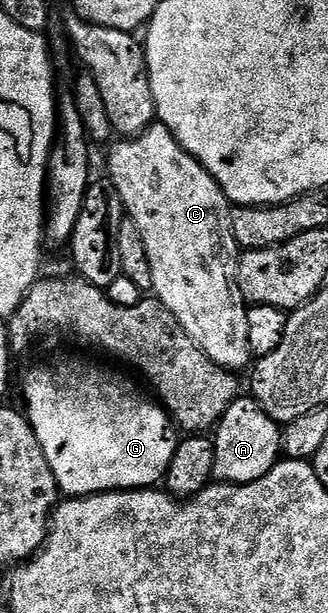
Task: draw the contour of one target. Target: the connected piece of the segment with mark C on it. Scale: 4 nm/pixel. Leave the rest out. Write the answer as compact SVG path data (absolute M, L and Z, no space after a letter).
M153 124L148 127L148 131L144 134L138 134L135 138L118 142L111 147L113 150L108 154L107 177L116 185L118 194L122 196L125 215L135 224L138 232L142 232L142 244L146 244L146 256L150 256L150 272L154 272L154 284L151 293L154 295L155 301L162 303L176 317L178 324L182 324L182 328L186 328L190 340L194 340L194 344L198 344L198 348L202 348L202 352L206 352L206 356L210 356L210 360L214 360L214 364L224 366L227 370L233 372L241 372L240 370L244 369L247 371L254 362L250 352L250 339L246 336L246 316L248 315L249 305L245 302L242 292L238 288L238 264L242 251L234 240L234 232L232 231L234 210L228 198L222 192L220 185L214 180L214 176L210 176L210 172L206 172L206 168L199 160L184 151L182 144L178 144L178 140L169 132L167 126Z

